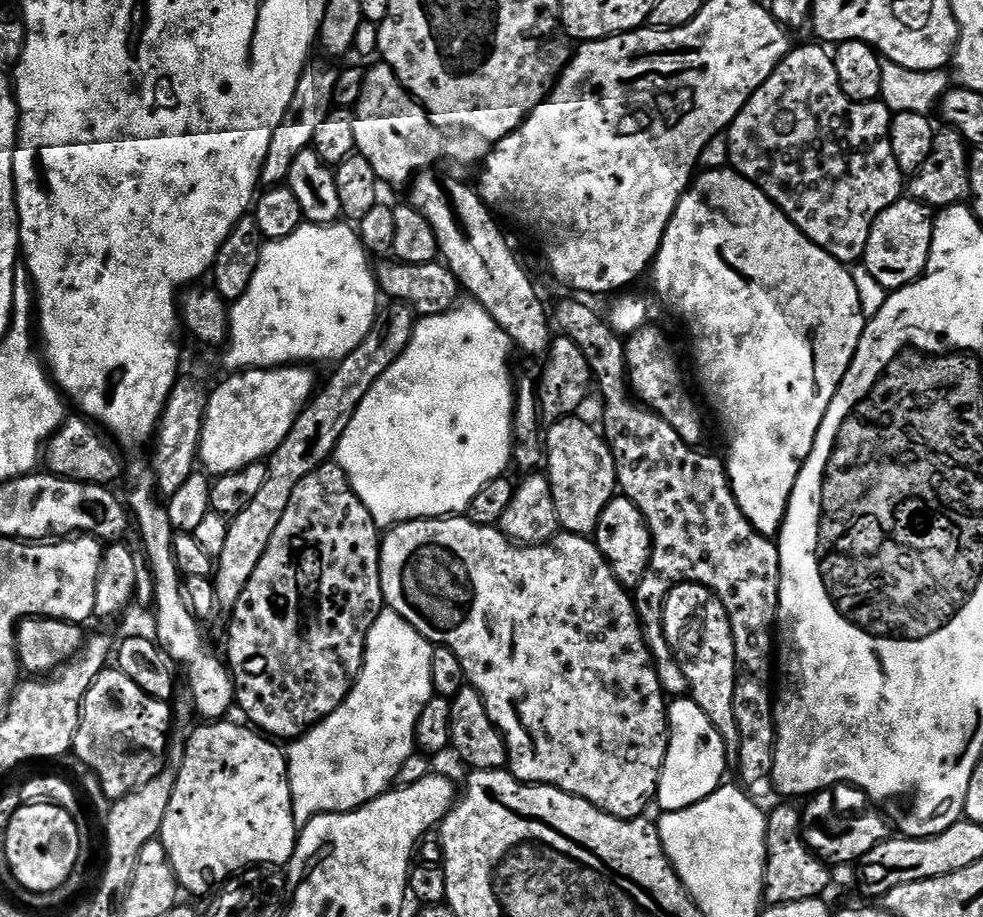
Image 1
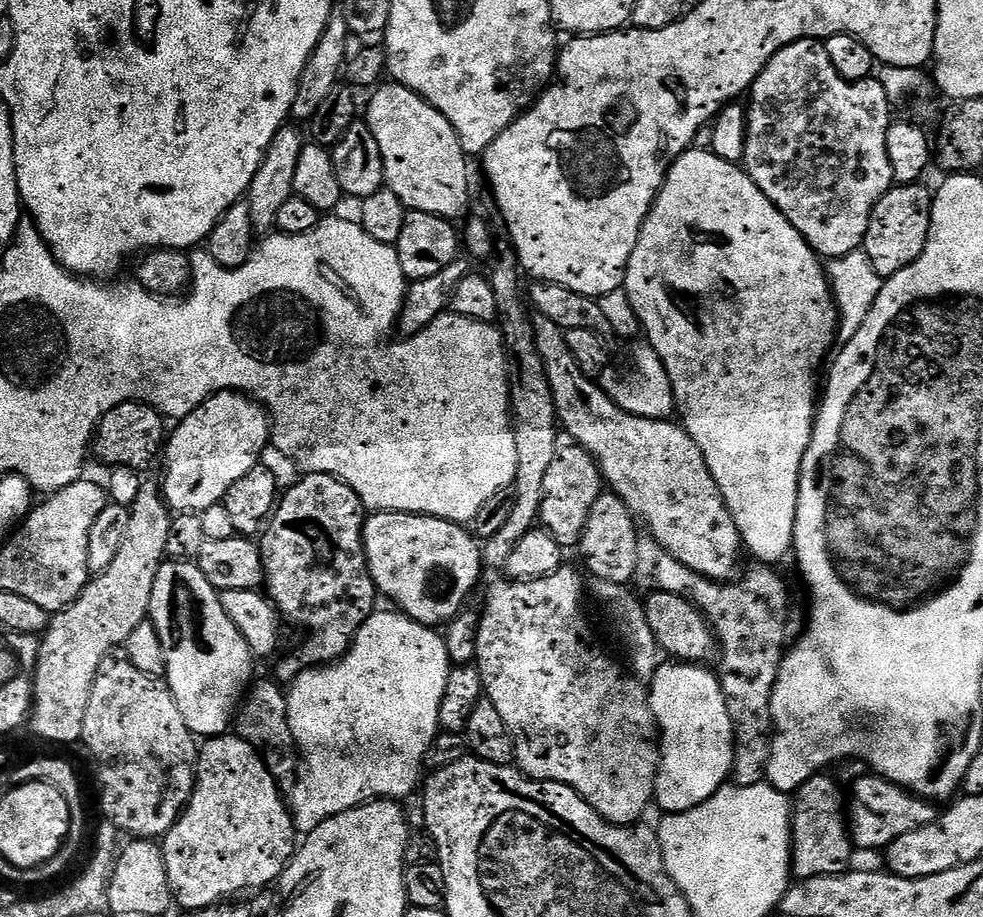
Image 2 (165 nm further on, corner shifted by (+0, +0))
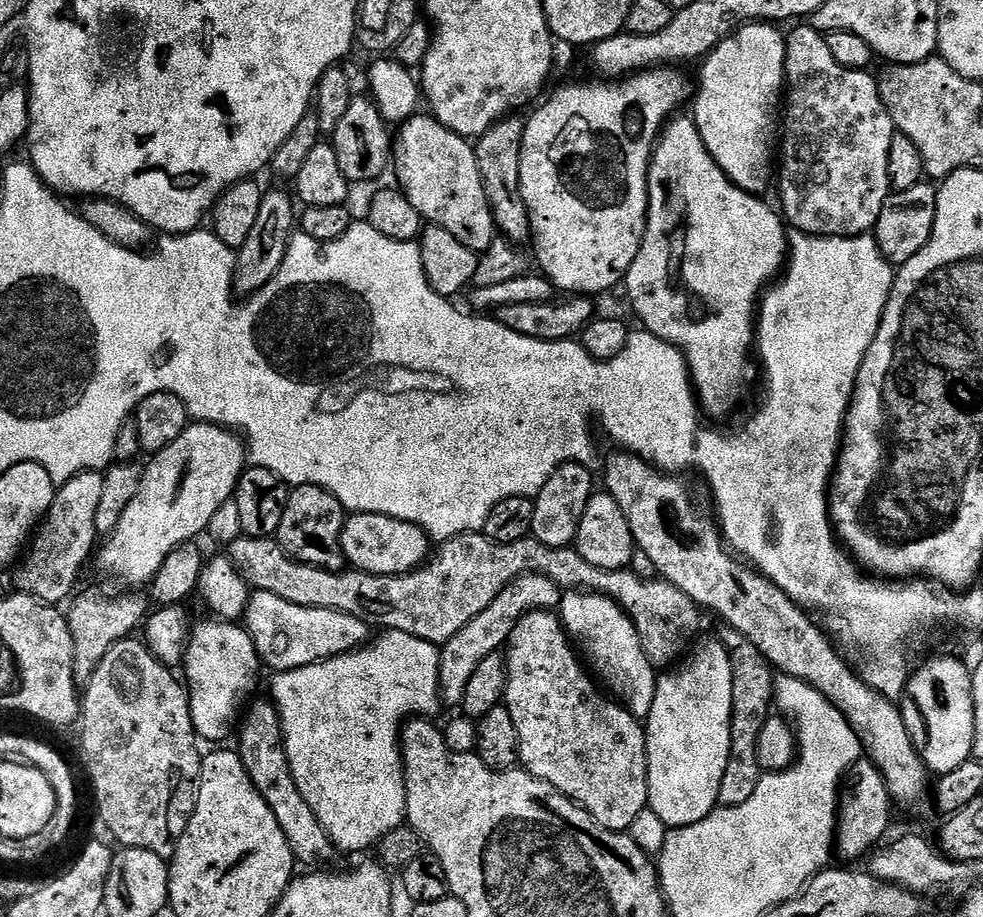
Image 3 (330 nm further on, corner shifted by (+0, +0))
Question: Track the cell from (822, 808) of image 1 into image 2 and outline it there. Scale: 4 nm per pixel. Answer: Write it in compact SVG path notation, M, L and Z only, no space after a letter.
M867 775L857 778L852 792L850 788L848 831L852 834L855 847L886 850L898 838L902 838L902 834L910 834L910 830L922 830L922 826L930 826L935 822L938 808L931 799L921 798L884 776Z

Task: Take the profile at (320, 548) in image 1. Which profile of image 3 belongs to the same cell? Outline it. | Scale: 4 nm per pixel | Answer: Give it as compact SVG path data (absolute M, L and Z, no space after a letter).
M298 484L289 491L286 510L275 539L284 547L286 554L300 564L313 564L328 568L331 572L339 572L346 564L340 545L345 519L346 510L338 498L334 498L334 494L313 484Z

